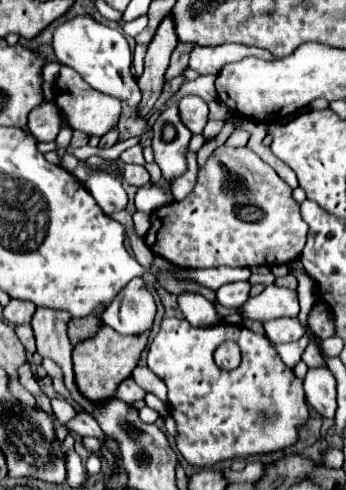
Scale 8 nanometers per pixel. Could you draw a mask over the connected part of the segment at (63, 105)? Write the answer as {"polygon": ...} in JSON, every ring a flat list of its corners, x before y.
{"polygon":[[62,66,60,74,56,78,56,106,60,108,64,120,68,122,70,128,80,130,88,136,104,136,110,128,114,128,118,124,118,116,122,110,120,100,106,96,106,94,98,92,96,88,90,88,90,84,86,84,86,80,68,66]]}

